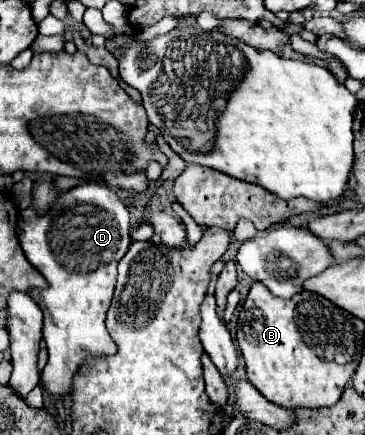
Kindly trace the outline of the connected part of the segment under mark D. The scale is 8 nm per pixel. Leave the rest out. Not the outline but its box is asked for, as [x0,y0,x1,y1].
[19,186,131,398]

